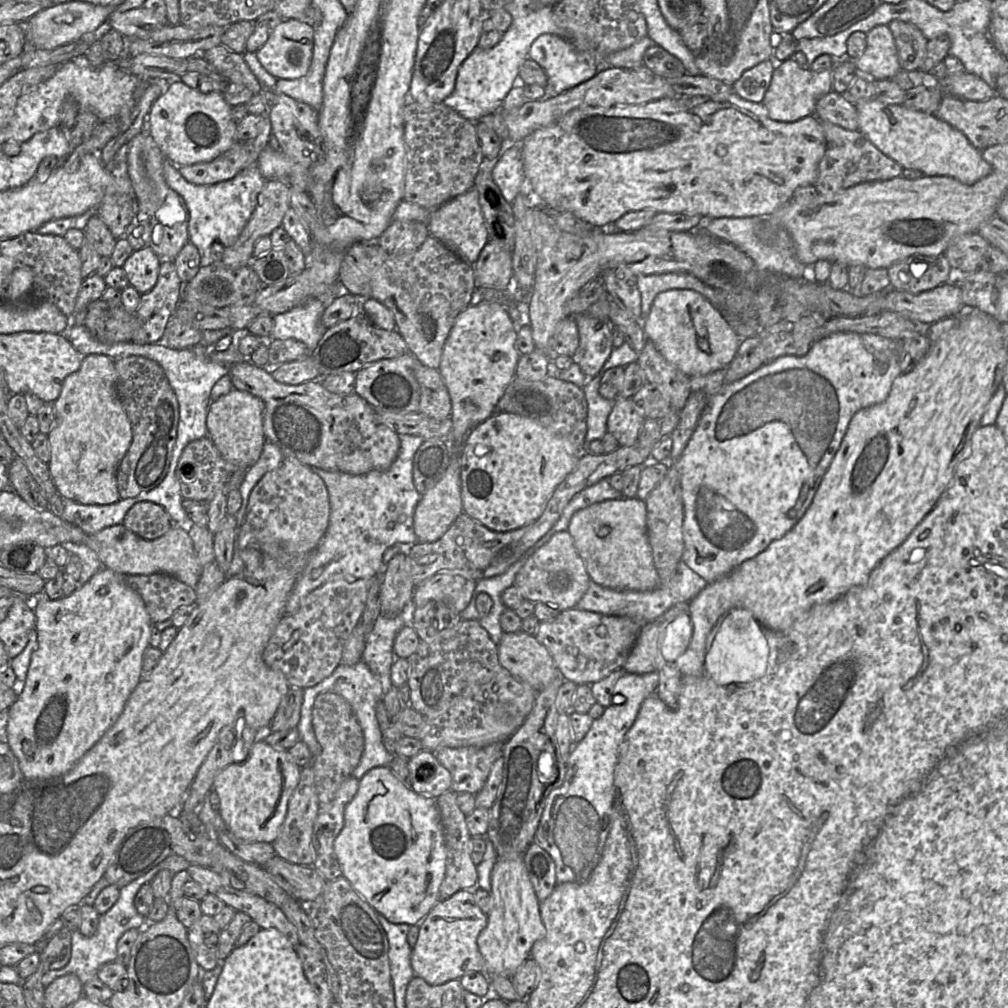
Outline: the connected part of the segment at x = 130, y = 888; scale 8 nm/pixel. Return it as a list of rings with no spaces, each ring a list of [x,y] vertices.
[[[171,855],[168,856],[161,863],[153,867],[146,874],[140,876],[135,879],[128,885],[124,886],[120,889],[120,896],[117,902],[112,906],[110,910],[106,913],[100,915],[99,917],[99,925],[96,933],[91,937],[86,937],[80,933],[79,930],[72,932],[72,950],[71,957],[67,965],[61,969],[57,970],[48,970],[44,972],[41,981],[44,987],[50,985],[55,979],[61,977],[63,975],[74,973],[81,980],[82,984],[89,982],[94,977],[98,976],[98,971],[106,963],[114,962],[117,957],[117,943],[119,938],[129,929],[137,928],[141,929],[146,926],[148,923],[148,918],[146,916],[141,915],[134,904],[134,899],[141,888],[142,885],[146,883],[151,883],[152,879],[155,875],[164,869],[171,871],[173,874],[177,872],[187,870],[190,866],[190,862],[187,861],[184,857],[179,855]]]

